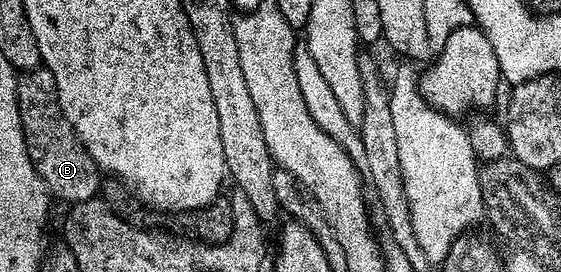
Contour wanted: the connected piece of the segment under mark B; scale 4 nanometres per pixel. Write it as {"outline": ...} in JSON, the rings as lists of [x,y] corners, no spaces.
{"outline":[[[40,66],[31,72],[22,73],[17,80],[17,98],[19,99],[19,117],[23,127],[27,153],[37,170],[37,174],[45,182],[48,192],[56,201],[64,200],[64,205],[67,206],[96,199],[101,192],[101,169],[95,163],[95,159],[87,153],[83,143],[77,138],[69,118],[65,118],[57,98],[57,82],[51,71]]]}

